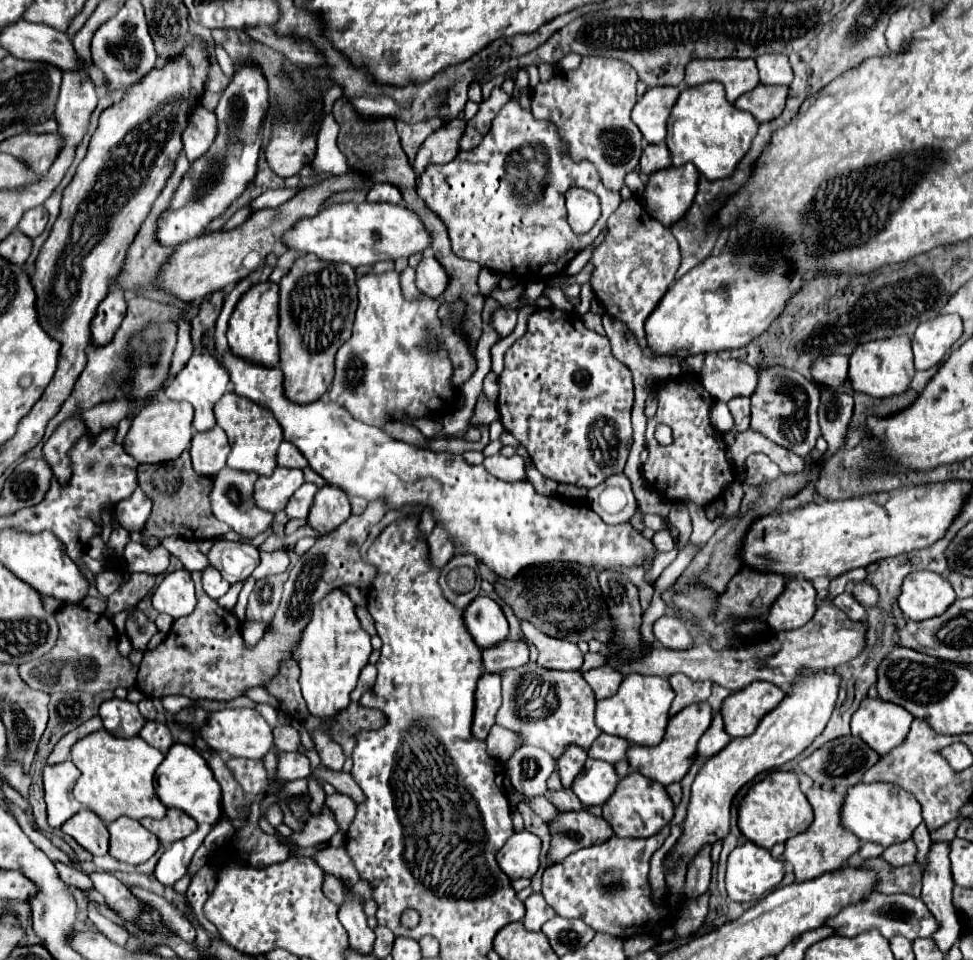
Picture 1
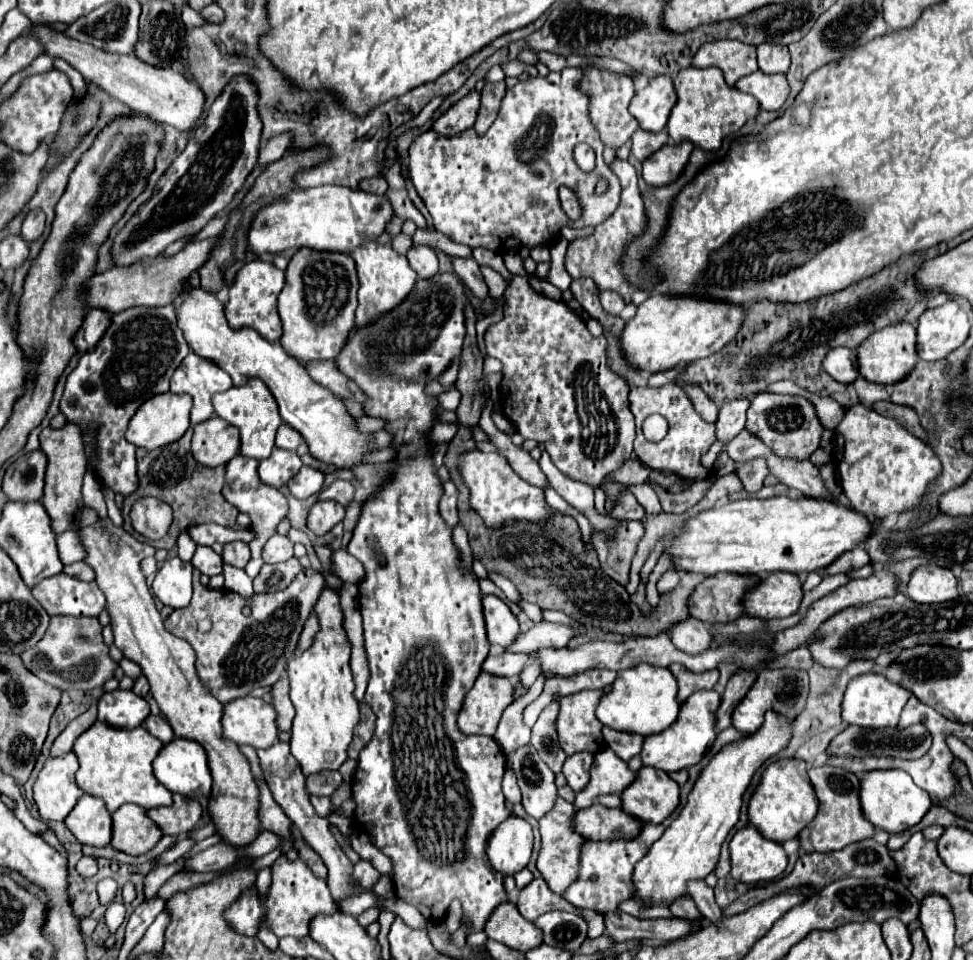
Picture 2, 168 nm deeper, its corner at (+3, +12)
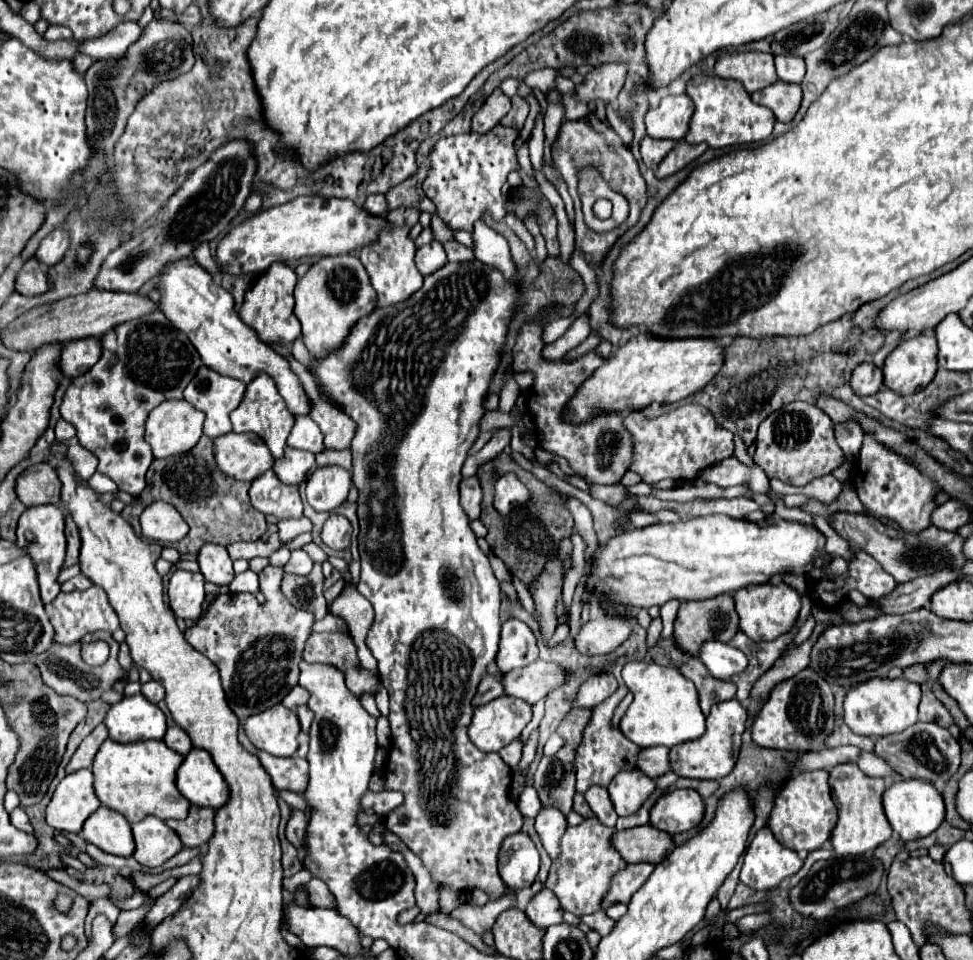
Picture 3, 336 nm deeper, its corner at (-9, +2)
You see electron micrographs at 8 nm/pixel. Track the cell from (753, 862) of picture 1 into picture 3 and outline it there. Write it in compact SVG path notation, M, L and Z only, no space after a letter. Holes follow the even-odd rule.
M762 827L746 849L740 881L752 889L774 889L784 879L798 873L800 867L802 859L796 851L782 847L772 831Z

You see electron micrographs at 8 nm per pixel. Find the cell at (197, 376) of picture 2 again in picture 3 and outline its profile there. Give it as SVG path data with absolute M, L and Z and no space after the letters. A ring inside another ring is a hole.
M202 365L196 377L184 389L184 399L206 413L204 435L216 439L232 431L230 411L234 411L242 397L246 385L232 377L222 377L216 371Z

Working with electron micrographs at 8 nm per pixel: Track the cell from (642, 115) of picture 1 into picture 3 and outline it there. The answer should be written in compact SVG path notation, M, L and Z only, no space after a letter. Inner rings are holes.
M666 95L656 109L646 113L646 131L654 139L682 139L688 131L690 117L694 113L692 99L682 95Z

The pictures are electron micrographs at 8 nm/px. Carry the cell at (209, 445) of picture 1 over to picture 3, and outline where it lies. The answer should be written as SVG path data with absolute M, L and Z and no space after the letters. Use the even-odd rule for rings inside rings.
M226 433L214 439L218 469L238 481L252 481L274 465L268 447L254 433Z

